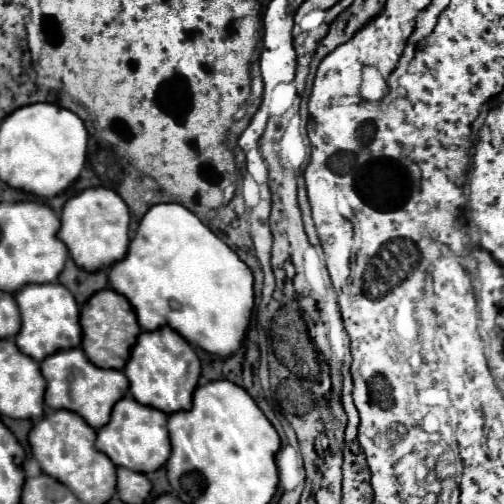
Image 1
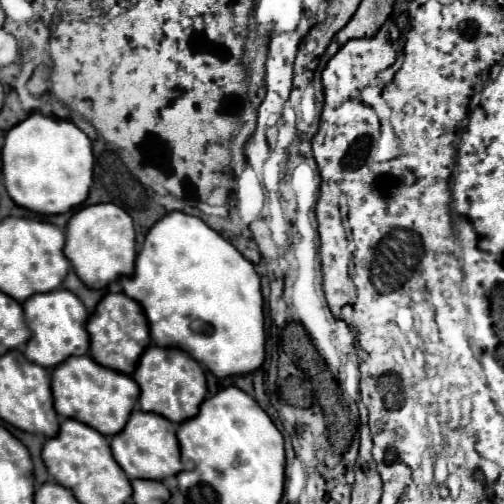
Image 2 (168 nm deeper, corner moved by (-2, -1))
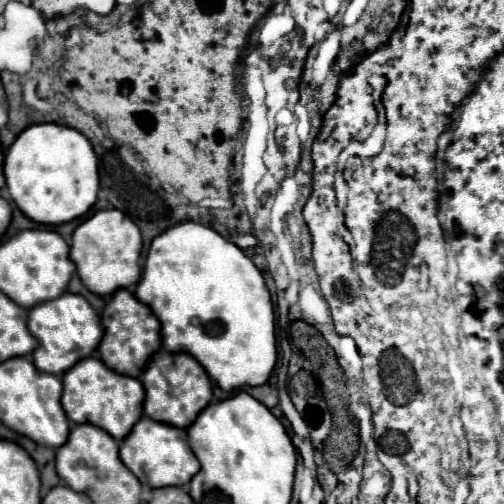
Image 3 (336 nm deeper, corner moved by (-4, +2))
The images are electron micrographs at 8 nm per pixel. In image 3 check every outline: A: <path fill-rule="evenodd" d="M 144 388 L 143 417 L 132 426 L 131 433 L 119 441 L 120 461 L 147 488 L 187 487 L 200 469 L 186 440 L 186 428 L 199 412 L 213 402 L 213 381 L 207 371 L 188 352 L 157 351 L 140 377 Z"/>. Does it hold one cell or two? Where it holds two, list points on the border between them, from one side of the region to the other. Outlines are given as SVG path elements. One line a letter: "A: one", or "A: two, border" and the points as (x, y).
A: two, border (144, 415), (157, 421), (165, 422), (168, 425), (178, 426), (184, 430)

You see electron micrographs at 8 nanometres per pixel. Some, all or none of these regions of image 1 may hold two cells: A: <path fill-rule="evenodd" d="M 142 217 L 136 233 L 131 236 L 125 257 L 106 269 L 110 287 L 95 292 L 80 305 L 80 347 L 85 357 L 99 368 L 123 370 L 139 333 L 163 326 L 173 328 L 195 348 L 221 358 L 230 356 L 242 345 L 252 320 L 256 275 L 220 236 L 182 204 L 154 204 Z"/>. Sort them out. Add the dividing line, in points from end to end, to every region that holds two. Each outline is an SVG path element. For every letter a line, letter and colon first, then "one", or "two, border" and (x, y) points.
A: two, border (110, 287), (122, 294), (130, 303), (137, 322), (142, 329)

